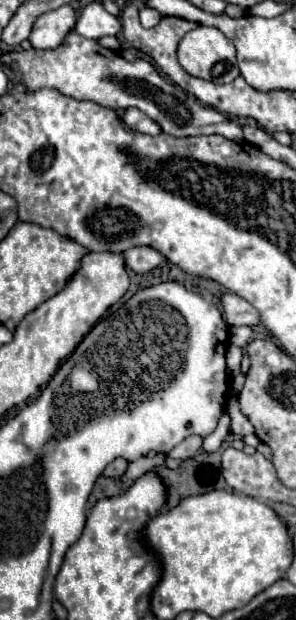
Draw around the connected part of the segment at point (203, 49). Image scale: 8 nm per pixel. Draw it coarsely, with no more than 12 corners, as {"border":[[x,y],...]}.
{"border":[[200,25],[178,45],[192,77],[232,83],[240,75],[232,41]]}

